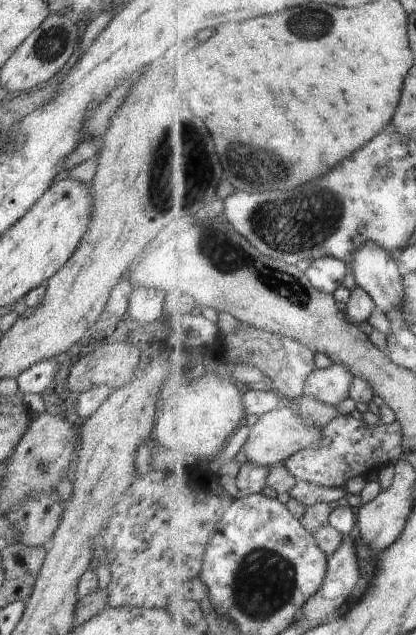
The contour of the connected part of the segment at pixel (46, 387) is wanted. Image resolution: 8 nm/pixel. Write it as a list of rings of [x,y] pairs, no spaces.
[[[59,357],[45,359],[28,367],[16,379],[19,386],[19,394],[41,394],[48,396],[52,393],[53,379],[58,371]]]

